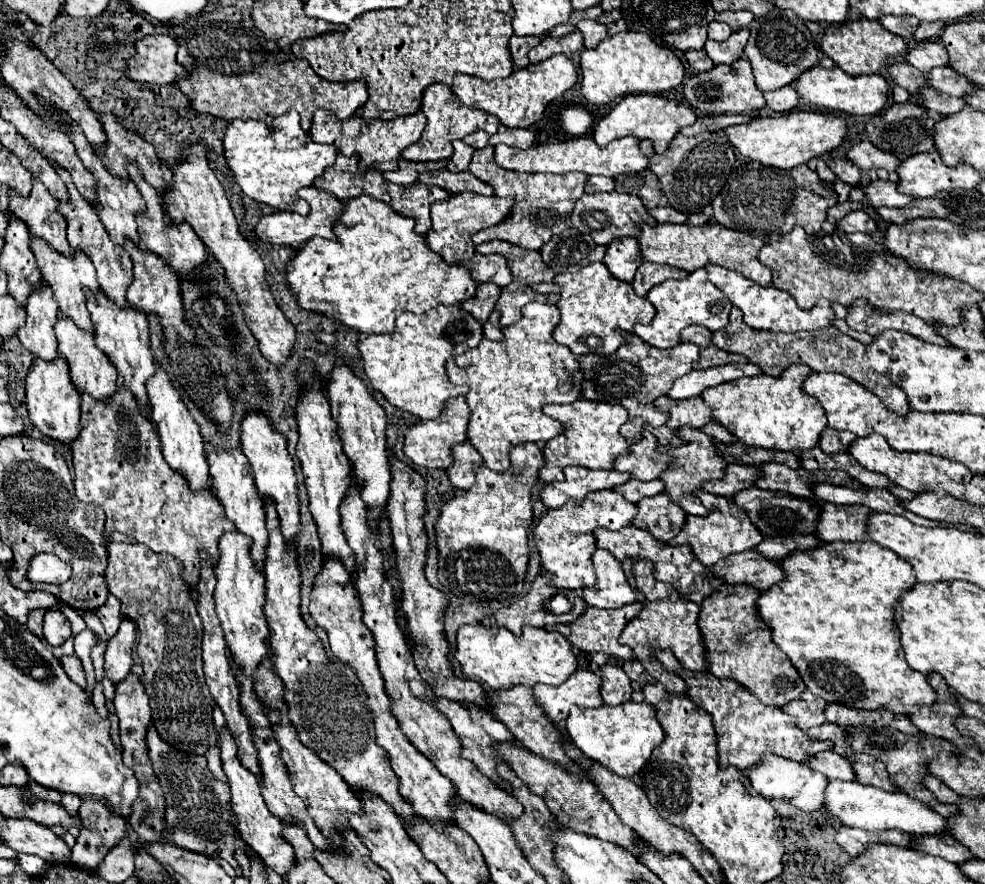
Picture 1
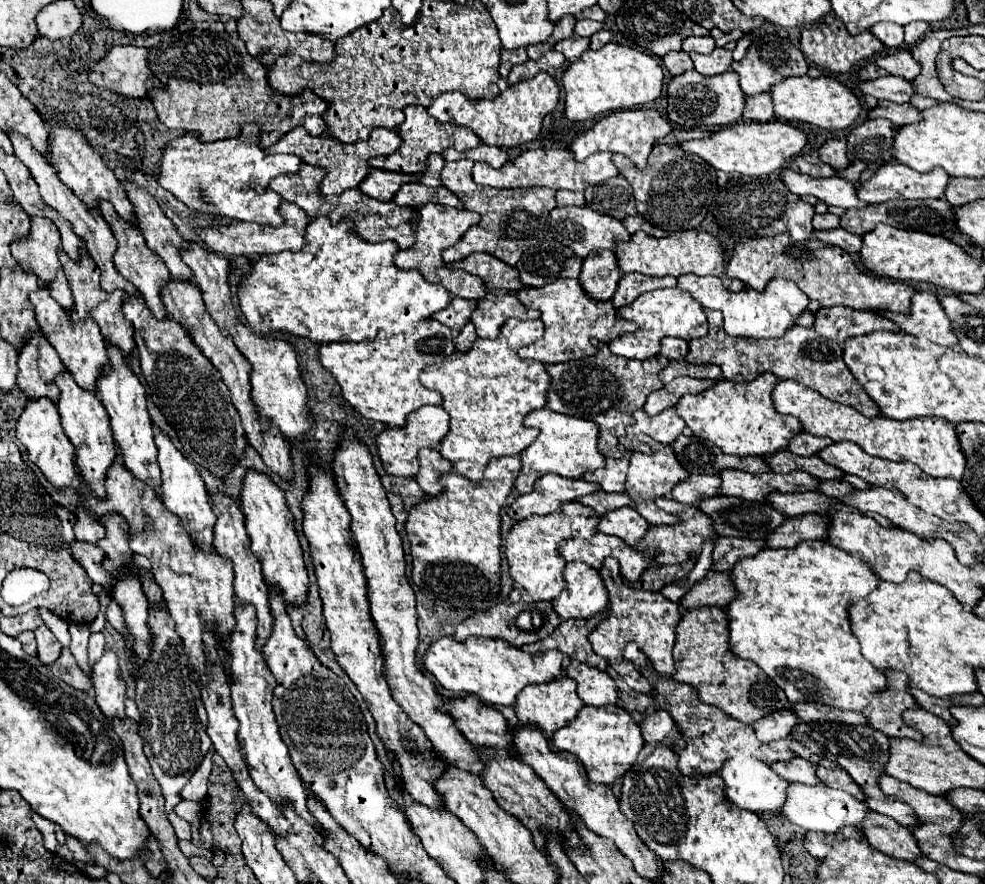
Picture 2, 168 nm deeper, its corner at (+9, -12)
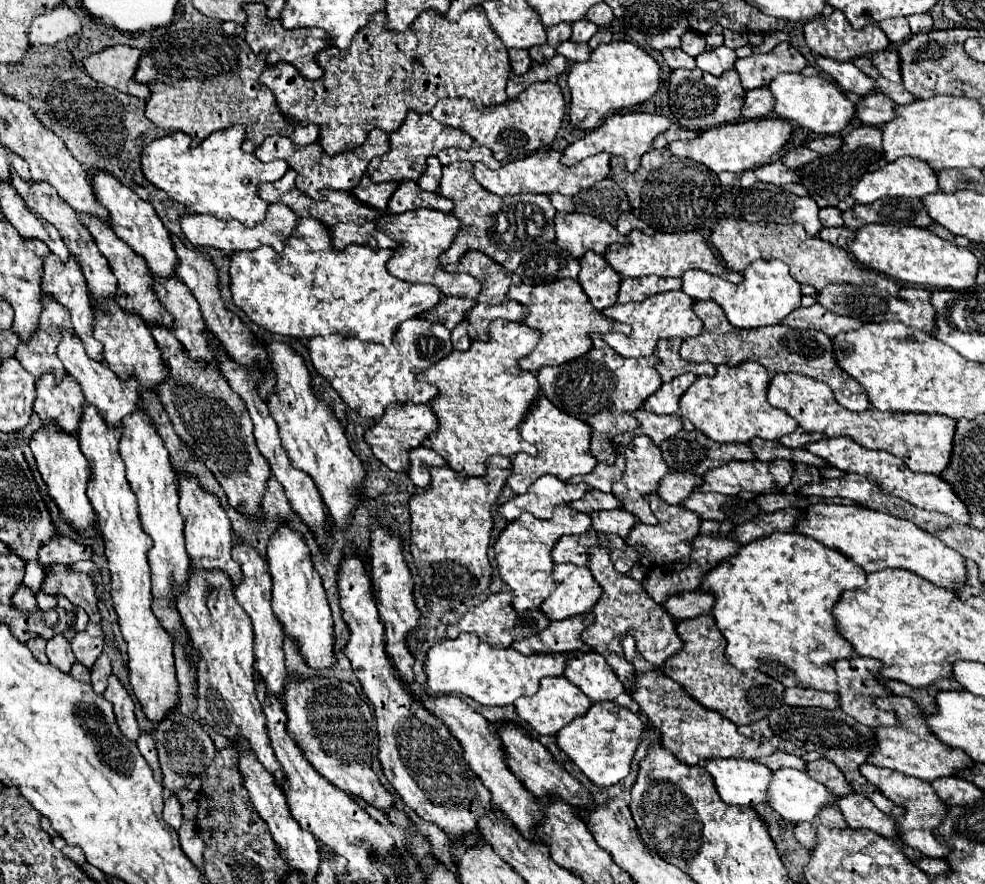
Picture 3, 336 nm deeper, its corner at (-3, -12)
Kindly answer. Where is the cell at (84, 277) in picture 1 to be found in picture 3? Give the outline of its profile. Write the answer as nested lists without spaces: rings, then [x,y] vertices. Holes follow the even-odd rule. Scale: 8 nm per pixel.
[[[63,334],[63,340],[59,344],[59,350],[57,350],[57,356],[59,360],[63,362],[67,374],[71,374],[83,394],[85,394],[85,400],[87,404],[95,406],[99,410],[99,414],[103,414],[103,420],[107,426],[111,428],[119,428],[123,418],[133,414],[137,410],[137,404],[139,404],[139,388],[137,388],[137,382],[131,378],[127,380],[125,384],[115,376],[115,372],[111,372],[111,368],[107,368],[107,364],[103,362],[95,362],[91,360],[87,354],[85,354],[85,348],[83,348],[83,342],[77,340],[77,336],[71,336],[71,334]]]

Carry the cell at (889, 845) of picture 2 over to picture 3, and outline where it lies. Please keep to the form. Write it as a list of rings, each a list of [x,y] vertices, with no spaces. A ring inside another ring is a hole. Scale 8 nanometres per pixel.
[[[853,792],[851,796],[845,796],[839,800],[839,810],[841,814],[845,816],[843,820],[847,822],[847,826],[851,828],[867,828],[867,830],[873,830],[885,838],[891,838],[891,840],[897,840],[895,838],[895,824],[893,824],[893,818],[879,812],[871,800],[865,800],[863,794],[857,794]]]

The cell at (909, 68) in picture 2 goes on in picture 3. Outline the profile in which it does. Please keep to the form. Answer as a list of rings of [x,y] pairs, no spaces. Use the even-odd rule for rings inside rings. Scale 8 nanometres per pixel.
[[[883,50],[873,54],[871,62],[879,68],[879,74],[891,82],[901,82],[901,68],[899,68],[899,54],[893,50]]]

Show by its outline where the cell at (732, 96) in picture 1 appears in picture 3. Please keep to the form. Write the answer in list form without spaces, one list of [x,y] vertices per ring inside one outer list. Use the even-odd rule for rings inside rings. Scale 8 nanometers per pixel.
[[[693,68],[693,70],[673,70],[669,76],[669,108],[677,122],[687,130],[697,132],[739,120],[743,96],[745,90],[741,88],[735,70],[727,70],[721,76],[713,76],[699,68]]]

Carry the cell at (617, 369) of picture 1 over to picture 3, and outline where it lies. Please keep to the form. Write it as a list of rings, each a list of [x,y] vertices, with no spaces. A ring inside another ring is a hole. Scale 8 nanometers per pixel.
[[[599,334],[591,336],[593,348],[585,356],[579,356],[561,366],[545,366],[539,370],[539,388],[541,392],[565,414],[571,414],[593,430],[591,454],[599,462],[615,462],[613,438],[627,430],[635,430],[639,422],[631,416],[633,410],[641,408],[643,400],[661,388],[661,376],[657,374],[657,356],[645,358],[621,358],[615,354]]]

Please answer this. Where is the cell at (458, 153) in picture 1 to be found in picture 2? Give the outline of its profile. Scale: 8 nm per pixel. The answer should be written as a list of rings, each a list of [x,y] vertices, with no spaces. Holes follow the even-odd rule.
[[[435,154],[435,156],[429,156],[429,164],[427,164],[427,170],[421,178],[421,184],[425,186],[431,186],[431,188],[439,188],[441,186],[441,170],[443,170],[443,156],[441,154]]]

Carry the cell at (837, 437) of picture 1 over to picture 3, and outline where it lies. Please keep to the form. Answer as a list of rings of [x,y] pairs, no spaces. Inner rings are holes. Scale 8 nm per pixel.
[[[795,428],[795,432],[791,432],[791,436],[783,436],[783,440],[779,440],[781,444],[785,444],[787,448],[803,448],[805,444],[811,442],[819,442],[825,436],[819,436],[815,432],[799,432],[799,428]]]

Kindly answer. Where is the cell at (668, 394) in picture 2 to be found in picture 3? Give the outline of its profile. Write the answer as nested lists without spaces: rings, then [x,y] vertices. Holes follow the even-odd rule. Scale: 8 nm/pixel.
[[[681,374],[675,380],[663,384],[659,388],[659,392],[651,394],[645,402],[643,402],[643,410],[649,410],[653,414],[677,414],[679,412],[679,398],[681,394],[689,388],[689,384],[693,382],[693,374]]]

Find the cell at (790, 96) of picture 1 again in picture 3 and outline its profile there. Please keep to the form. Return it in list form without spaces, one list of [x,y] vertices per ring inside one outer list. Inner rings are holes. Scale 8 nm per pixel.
[[[753,88],[745,92],[741,116],[743,118],[765,118],[773,110],[773,98],[769,88]]]

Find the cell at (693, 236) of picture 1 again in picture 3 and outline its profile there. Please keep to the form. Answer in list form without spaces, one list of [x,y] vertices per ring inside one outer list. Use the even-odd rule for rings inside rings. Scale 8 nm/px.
[[[631,230],[627,234],[627,244],[611,244],[611,248],[607,248],[607,252],[603,254],[603,258],[607,260],[607,264],[619,272],[619,276],[629,276],[629,278],[641,278],[641,276],[683,276],[689,268],[697,268],[697,270],[705,270],[711,274],[721,276],[727,282],[739,284],[743,280],[743,276],[739,272],[729,272],[729,268],[713,254],[713,250],[709,248],[709,244],[703,242],[699,232],[685,232],[685,234],[653,234],[647,236],[641,230]]]

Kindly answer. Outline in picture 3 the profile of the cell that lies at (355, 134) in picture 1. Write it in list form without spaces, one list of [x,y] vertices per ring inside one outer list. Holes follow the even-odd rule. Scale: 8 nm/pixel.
[[[373,128],[367,136],[367,140],[359,146],[359,148],[353,148],[353,150],[345,150],[337,156],[327,156],[323,152],[323,148],[315,142],[315,144],[309,144],[309,146],[295,146],[291,144],[289,138],[285,136],[267,136],[263,140],[263,144],[259,144],[255,148],[255,156],[261,160],[261,162],[271,162],[271,160],[287,160],[289,168],[297,172],[297,180],[295,180],[295,186],[309,198],[313,200],[319,200],[319,192],[321,190],[343,190],[343,192],[349,192],[351,188],[355,188],[361,180],[361,176],[365,174],[367,170],[367,164],[371,162],[371,158],[375,156],[383,156],[385,152],[389,150],[389,136],[379,130],[379,128]]]

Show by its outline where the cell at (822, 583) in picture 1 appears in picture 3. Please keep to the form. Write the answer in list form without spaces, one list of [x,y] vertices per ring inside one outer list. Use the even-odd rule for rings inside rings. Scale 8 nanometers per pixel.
[[[773,532],[763,540],[741,546],[735,556],[721,560],[703,576],[699,588],[715,596],[711,614],[727,640],[725,658],[735,668],[743,668],[743,672],[755,668],[779,680],[787,688],[803,686],[825,692],[839,692],[835,680],[837,674],[831,662],[839,658],[851,658],[853,648],[837,634],[831,610],[843,590],[853,590],[863,584],[865,572],[853,564],[853,560],[847,560],[847,556],[841,552],[835,552],[821,542],[815,542],[809,536],[797,532]]]

